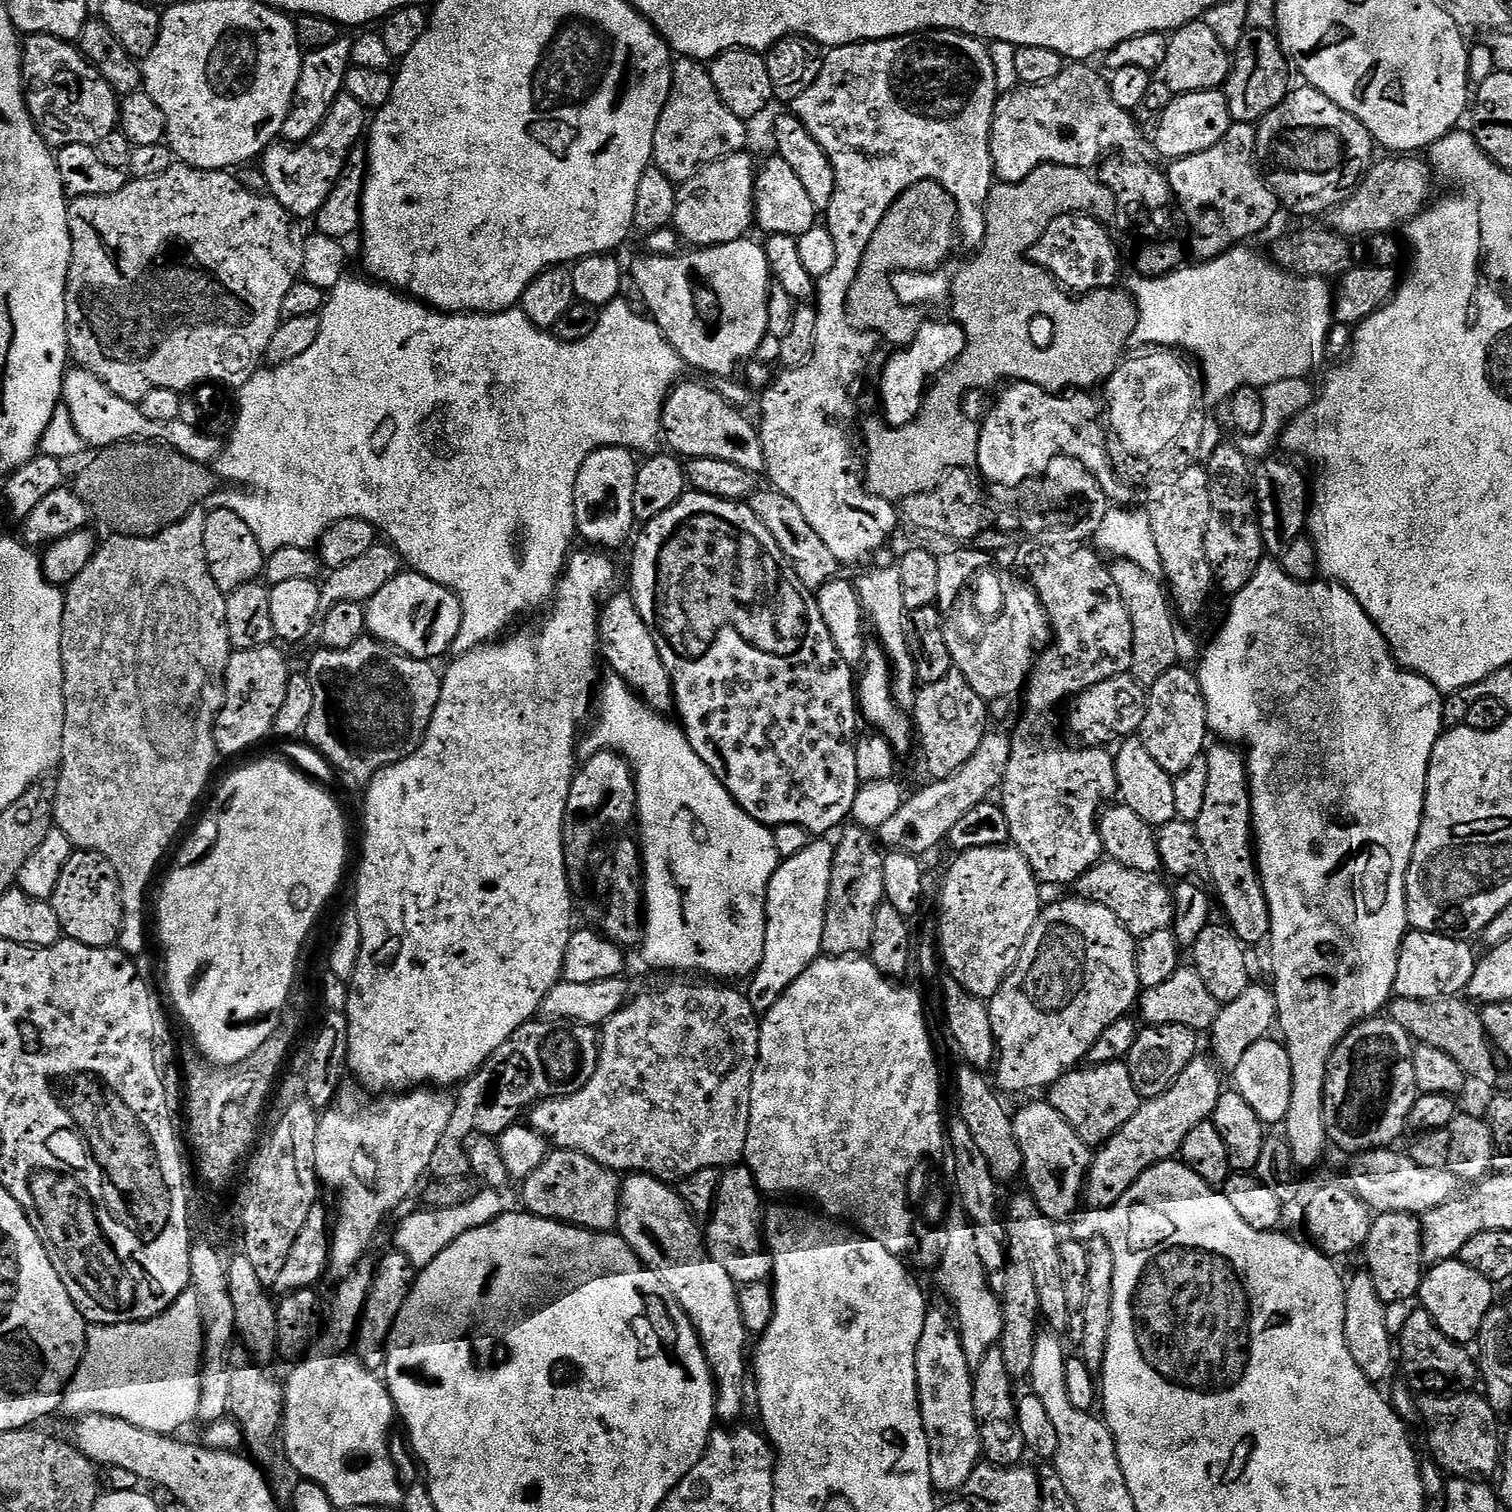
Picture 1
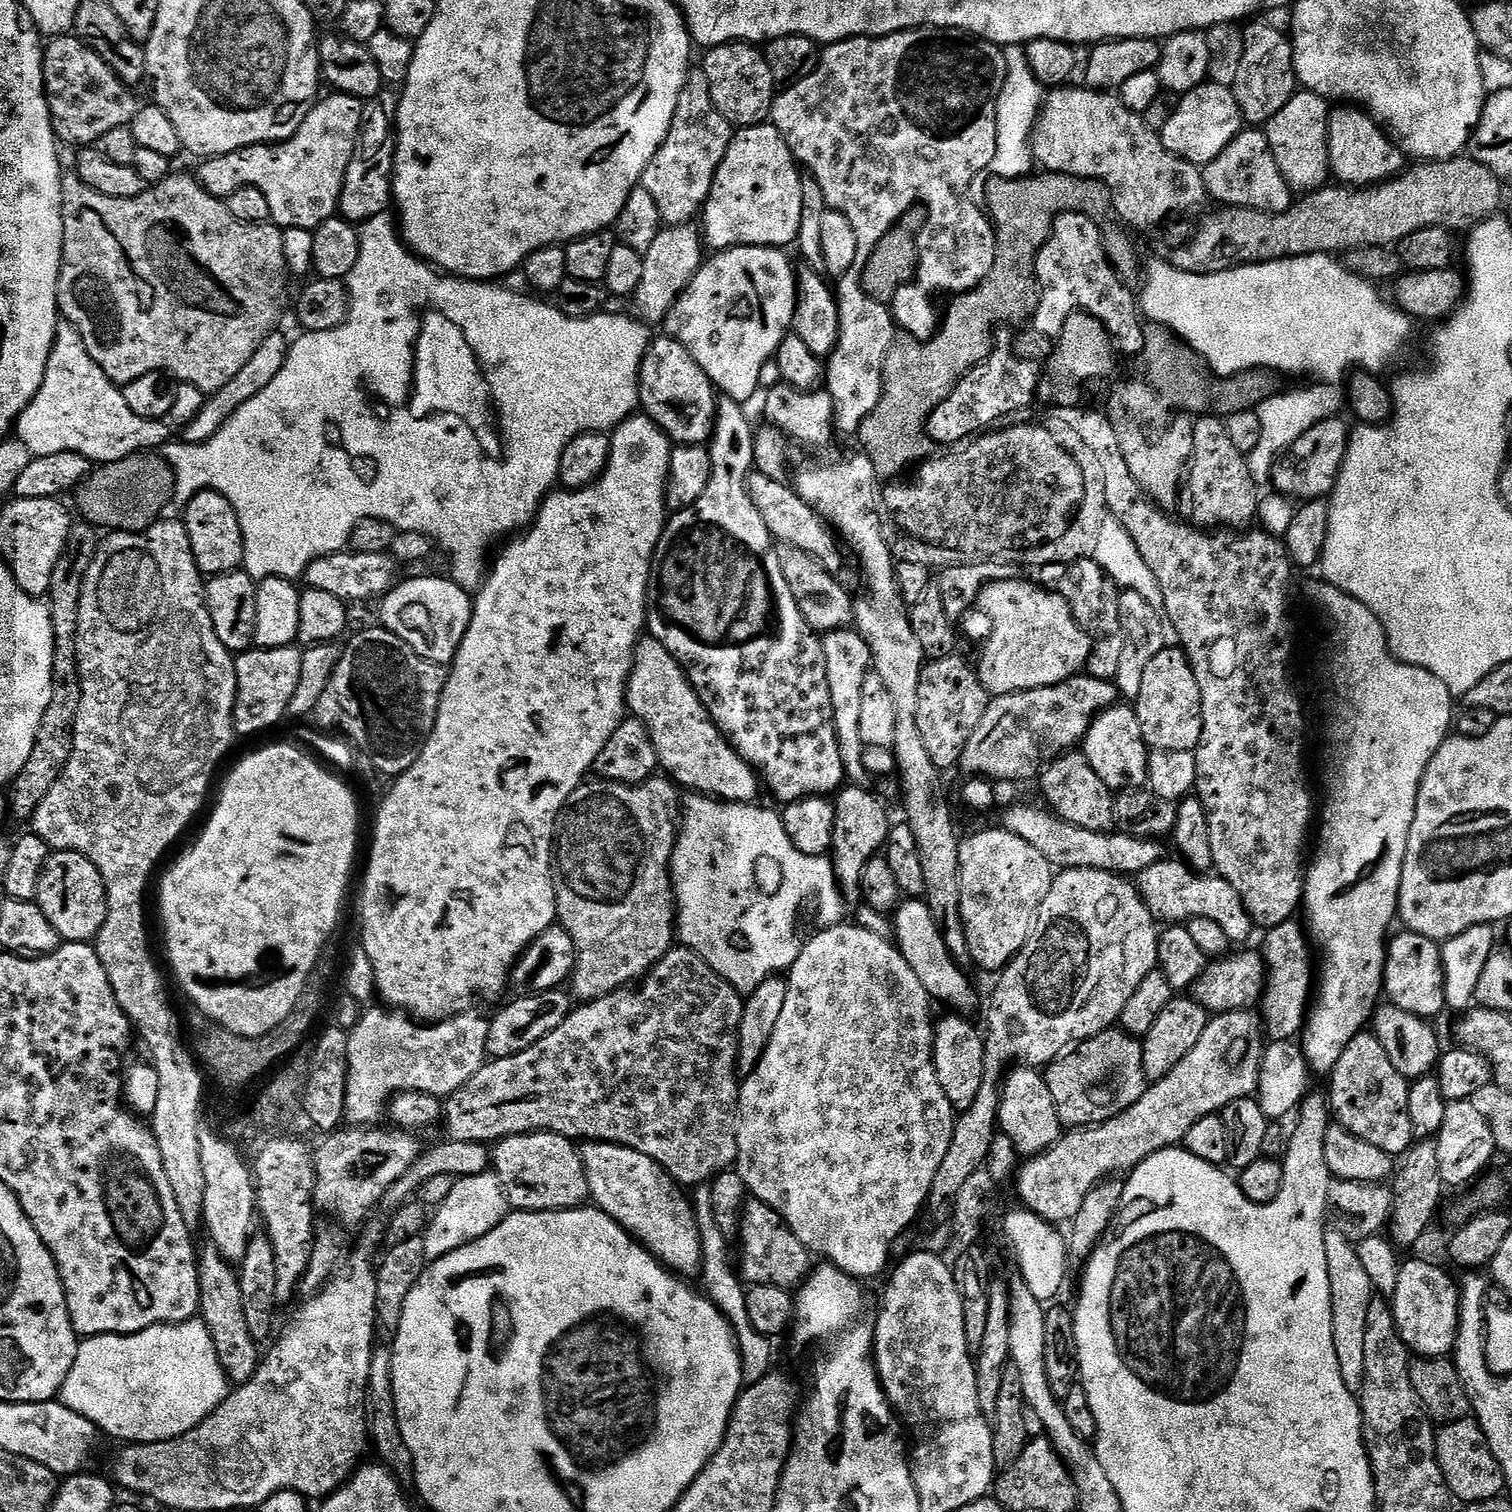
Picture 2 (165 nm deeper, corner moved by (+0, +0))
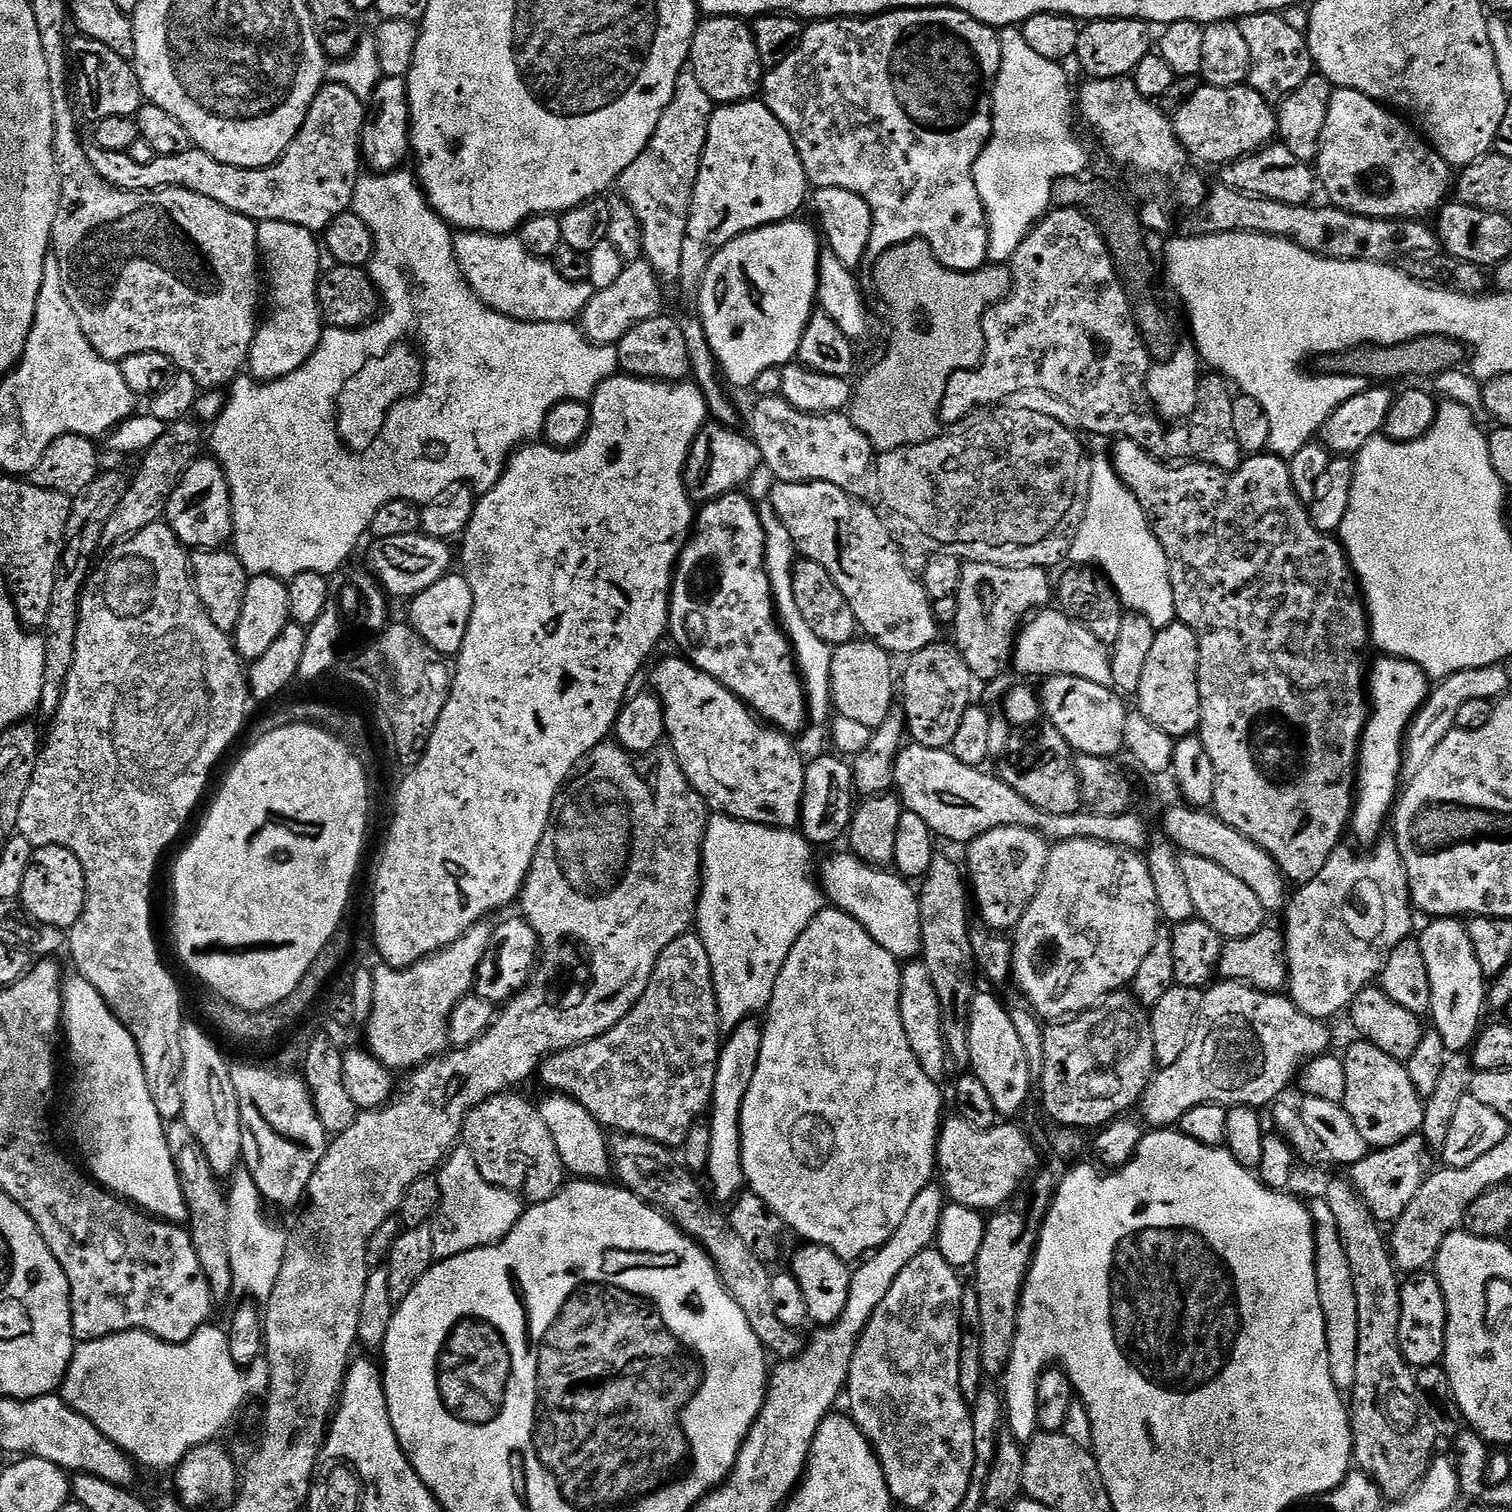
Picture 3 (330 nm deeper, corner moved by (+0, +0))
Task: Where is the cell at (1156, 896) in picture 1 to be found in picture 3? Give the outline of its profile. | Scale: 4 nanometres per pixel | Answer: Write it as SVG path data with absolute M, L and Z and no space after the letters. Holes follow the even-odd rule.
M1193 856L1185 859L1182 865L1190 898L1194 898L1197 917L1207 922L1225 941L1252 936L1259 928L1265 927L1263 904L1245 882L1206 858Z

